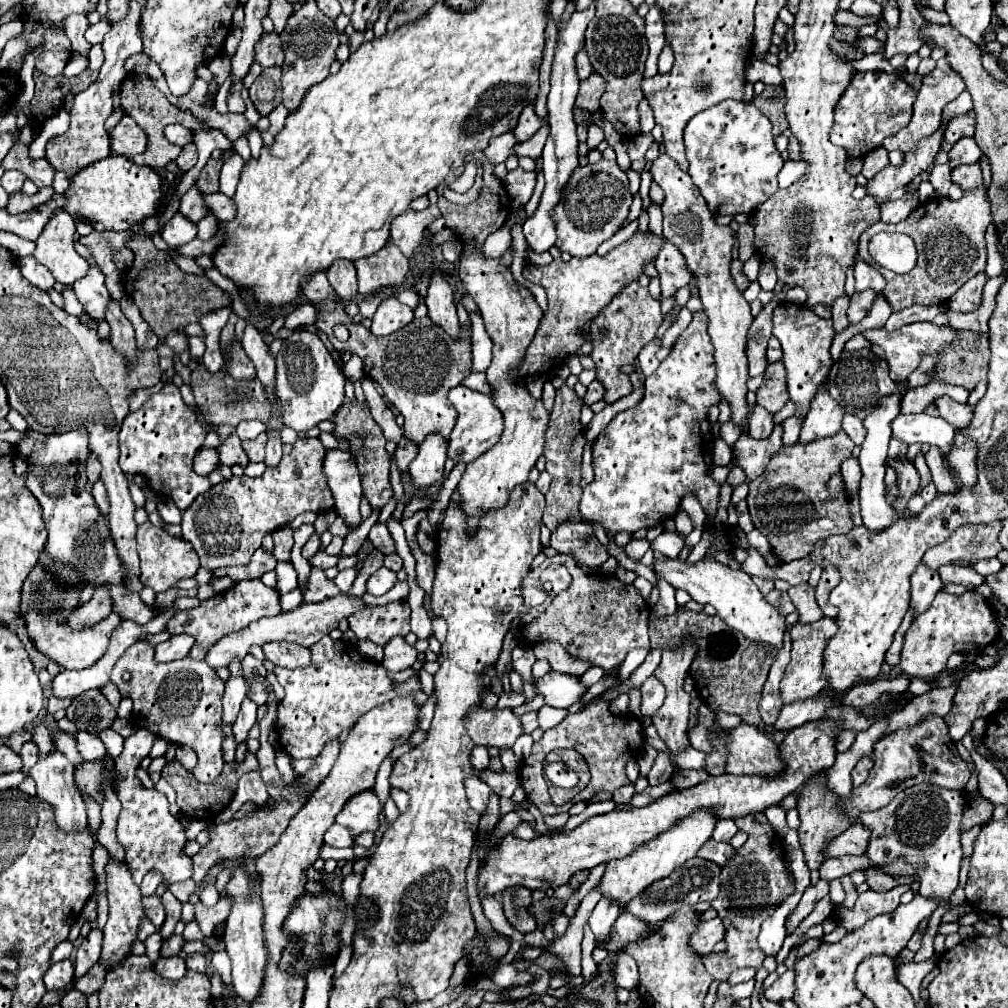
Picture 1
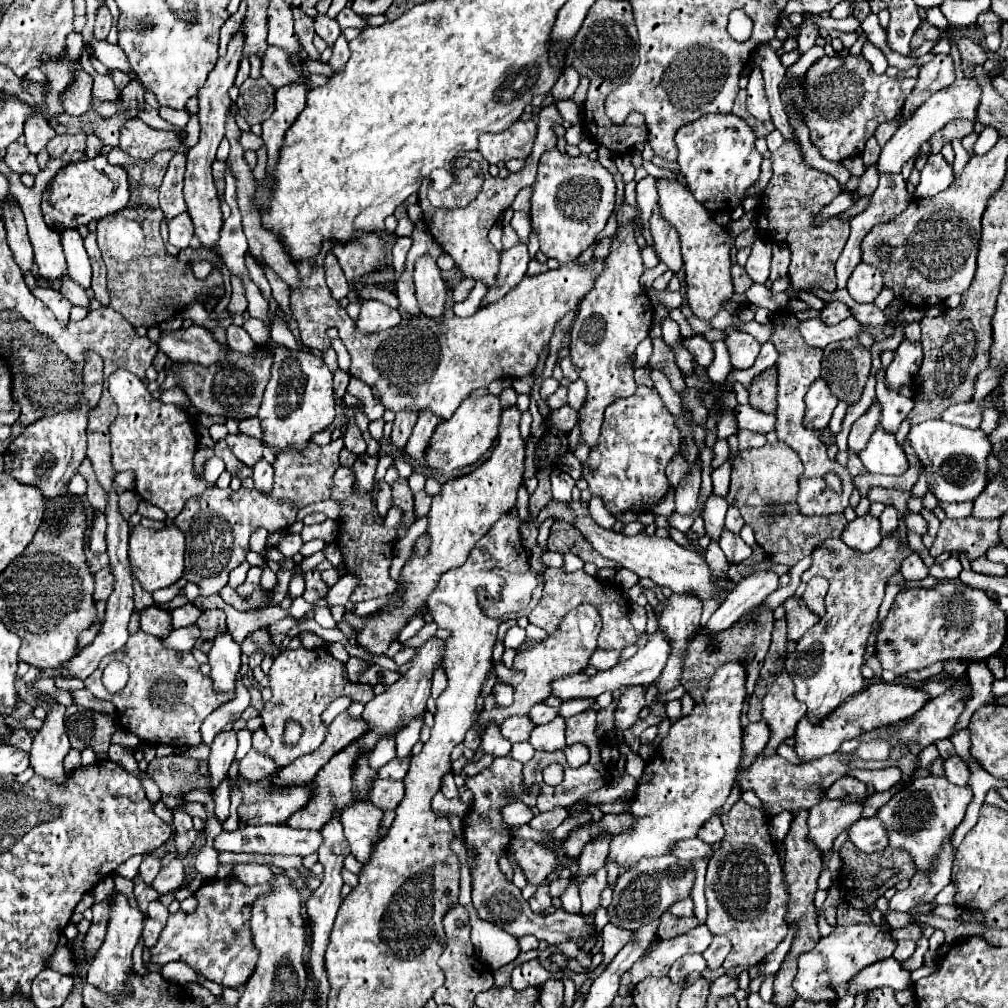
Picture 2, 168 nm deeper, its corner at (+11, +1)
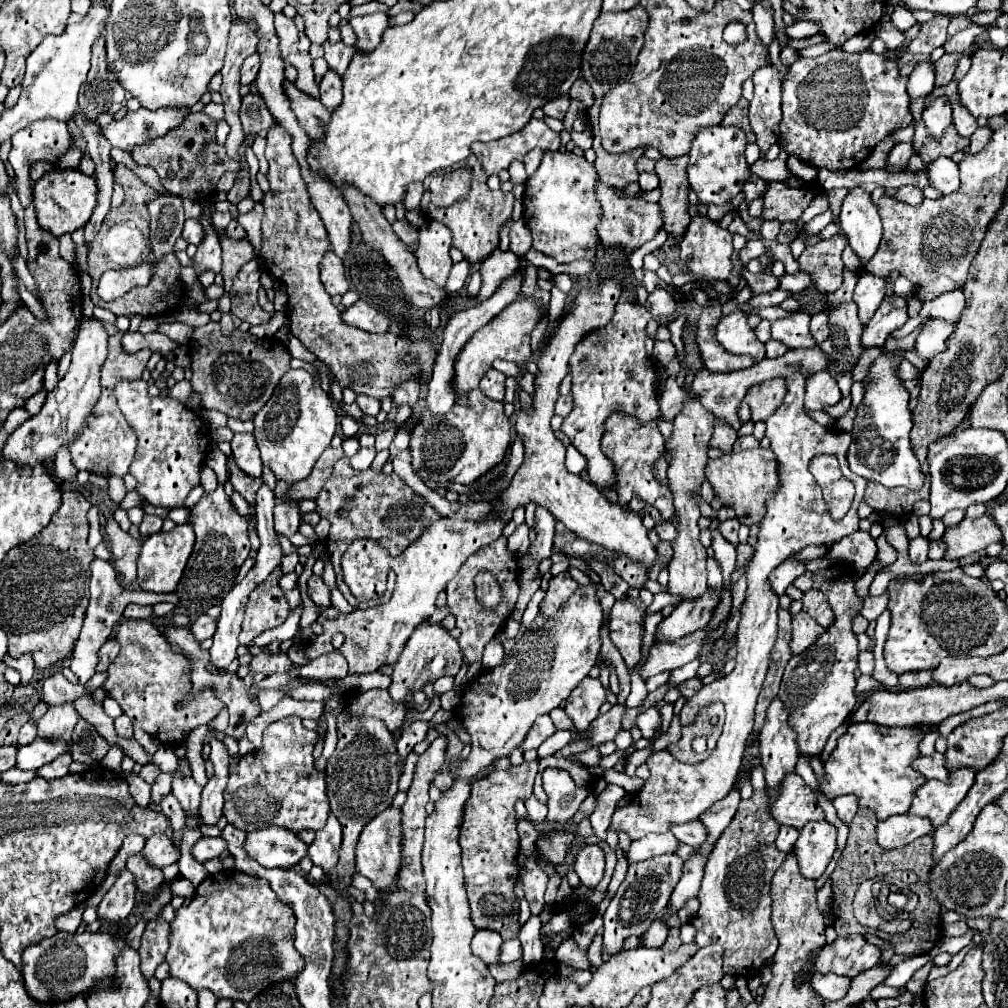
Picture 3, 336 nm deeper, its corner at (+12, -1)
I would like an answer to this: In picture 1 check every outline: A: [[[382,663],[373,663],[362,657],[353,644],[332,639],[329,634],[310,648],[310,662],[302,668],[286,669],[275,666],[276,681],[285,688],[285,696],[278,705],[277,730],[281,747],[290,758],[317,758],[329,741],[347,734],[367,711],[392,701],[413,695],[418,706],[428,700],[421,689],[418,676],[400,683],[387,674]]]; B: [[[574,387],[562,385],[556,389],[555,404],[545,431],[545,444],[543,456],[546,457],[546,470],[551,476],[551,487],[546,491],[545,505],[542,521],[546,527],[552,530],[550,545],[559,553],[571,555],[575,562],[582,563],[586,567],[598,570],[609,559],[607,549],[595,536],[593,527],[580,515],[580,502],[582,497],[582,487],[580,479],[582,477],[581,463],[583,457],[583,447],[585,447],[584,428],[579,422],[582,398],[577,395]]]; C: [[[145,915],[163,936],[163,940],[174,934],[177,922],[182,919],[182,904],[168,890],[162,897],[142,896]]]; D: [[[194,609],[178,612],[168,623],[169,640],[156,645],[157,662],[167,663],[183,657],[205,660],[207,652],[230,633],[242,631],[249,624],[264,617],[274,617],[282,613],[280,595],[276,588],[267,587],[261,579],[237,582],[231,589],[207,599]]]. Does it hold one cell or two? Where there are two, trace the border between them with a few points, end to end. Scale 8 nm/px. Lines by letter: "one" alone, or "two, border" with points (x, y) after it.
A: one
B: two, border (582, 519), (565, 520), (552, 530)
C: two, border (162, 897), (161, 901), (165, 916), (158, 930)
D: two, border (172, 636), (175, 633), (187, 633), (194, 638), (188, 656)

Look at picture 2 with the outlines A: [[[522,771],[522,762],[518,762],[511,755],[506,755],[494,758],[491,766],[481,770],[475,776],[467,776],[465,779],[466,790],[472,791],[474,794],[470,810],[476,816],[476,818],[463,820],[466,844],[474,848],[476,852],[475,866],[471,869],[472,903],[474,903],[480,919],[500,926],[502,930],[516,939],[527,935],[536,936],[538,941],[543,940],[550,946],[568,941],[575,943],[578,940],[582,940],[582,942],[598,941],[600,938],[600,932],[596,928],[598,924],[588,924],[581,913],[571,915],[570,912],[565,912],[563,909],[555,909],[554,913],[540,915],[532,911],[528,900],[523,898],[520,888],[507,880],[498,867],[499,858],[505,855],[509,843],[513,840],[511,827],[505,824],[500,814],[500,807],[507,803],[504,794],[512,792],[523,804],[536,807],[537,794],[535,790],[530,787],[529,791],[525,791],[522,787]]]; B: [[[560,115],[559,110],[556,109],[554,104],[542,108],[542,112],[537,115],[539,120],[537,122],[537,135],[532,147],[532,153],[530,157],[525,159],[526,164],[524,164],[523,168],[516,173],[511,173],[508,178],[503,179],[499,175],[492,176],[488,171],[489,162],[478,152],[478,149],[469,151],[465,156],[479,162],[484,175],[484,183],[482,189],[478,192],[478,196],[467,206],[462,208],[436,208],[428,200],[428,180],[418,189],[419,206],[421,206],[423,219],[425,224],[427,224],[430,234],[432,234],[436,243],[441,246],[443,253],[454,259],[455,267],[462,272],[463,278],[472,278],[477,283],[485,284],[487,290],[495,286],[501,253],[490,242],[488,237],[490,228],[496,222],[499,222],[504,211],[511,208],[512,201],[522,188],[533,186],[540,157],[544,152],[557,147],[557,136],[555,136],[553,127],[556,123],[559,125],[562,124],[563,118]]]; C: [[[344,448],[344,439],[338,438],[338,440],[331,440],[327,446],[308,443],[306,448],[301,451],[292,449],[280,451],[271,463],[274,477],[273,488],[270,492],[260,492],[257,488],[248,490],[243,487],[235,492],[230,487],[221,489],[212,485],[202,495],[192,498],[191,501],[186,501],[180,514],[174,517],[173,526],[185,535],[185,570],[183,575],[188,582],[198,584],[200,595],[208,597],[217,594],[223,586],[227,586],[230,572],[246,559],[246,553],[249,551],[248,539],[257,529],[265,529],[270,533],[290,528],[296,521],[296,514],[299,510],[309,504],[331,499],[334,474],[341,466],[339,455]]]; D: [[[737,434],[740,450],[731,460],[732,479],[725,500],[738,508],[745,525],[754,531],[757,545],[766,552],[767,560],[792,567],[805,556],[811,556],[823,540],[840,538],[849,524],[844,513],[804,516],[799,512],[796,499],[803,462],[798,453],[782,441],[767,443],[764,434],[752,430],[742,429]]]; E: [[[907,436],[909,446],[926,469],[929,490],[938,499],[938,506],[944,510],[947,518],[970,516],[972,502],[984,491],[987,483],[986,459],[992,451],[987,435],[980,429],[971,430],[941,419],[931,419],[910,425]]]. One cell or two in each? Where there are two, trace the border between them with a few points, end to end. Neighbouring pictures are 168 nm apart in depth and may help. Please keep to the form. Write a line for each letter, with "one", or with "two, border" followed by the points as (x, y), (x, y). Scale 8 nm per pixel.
A: one
B: one
C: one
D: two, border (767, 443), (758, 447), (740, 449)
E: two, border (971, 502), (967, 500), (939, 503)

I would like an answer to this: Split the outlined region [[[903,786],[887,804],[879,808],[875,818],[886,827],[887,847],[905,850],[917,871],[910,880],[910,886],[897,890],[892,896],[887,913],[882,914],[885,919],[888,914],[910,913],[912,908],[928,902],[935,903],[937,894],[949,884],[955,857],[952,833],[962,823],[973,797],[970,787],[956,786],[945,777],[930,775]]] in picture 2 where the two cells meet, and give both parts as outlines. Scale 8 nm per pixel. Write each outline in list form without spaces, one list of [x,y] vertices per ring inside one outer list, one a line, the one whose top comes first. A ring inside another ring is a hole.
[[[926,776],[918,778],[914,782],[903,785],[899,792],[896,792],[890,798],[887,804],[884,804],[876,812],[875,818],[886,827],[887,831],[887,847],[902,849],[910,855],[912,863],[916,866],[918,872],[931,872],[934,870],[935,862],[941,856],[944,848],[944,843],[953,836],[952,833],[956,830],[965,816],[968,805],[971,804],[973,792],[970,787],[956,786],[951,784],[945,777]]]
[[[951,839],[944,843],[941,856],[935,862],[934,870],[914,874],[910,880],[910,886],[903,890],[897,890],[888,903],[887,913],[882,914],[882,918],[887,919],[888,914],[910,913],[912,908],[935,903],[935,898],[939,892],[951,881],[951,871],[953,867],[953,854]]]

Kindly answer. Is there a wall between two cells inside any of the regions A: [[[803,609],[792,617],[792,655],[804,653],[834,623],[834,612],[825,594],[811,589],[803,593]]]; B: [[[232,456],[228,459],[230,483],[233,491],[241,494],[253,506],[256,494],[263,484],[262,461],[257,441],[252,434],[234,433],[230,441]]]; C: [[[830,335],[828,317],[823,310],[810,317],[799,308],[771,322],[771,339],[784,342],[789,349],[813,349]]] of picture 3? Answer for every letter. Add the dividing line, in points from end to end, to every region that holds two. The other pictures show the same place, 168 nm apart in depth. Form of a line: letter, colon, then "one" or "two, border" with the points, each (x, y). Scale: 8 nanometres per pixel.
A: two, border (802, 610), (806, 611), (826, 628)
B: two, border (232, 456), (233, 461), (243, 472), (250, 477), (260, 478)
C: two, border (810, 317), (808, 328), (816, 344)

